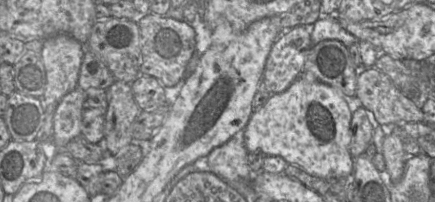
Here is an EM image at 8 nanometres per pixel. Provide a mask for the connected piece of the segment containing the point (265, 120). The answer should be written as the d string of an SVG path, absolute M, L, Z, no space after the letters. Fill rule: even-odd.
M299 76L285 91L272 94L262 107L253 111L243 130L243 143L250 153L280 156L312 176L322 179L352 177L355 158L349 152L351 118L346 99L337 89Z

